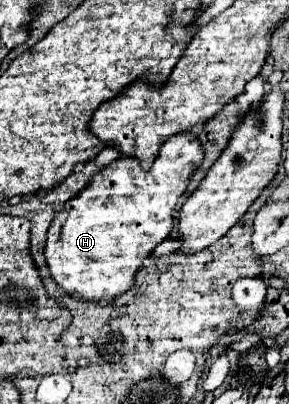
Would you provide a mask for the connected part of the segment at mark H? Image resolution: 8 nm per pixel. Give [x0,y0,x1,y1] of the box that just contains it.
[44,133,204,301]

